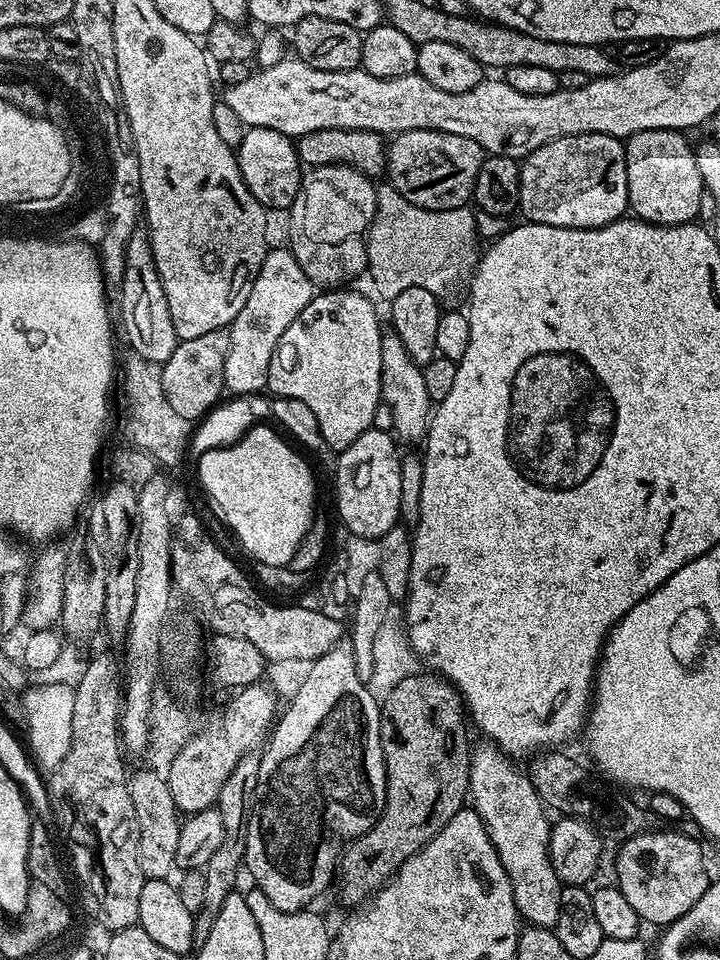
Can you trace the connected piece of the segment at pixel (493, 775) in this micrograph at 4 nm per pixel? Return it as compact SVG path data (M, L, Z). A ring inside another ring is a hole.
M499 747L480 748L471 753L468 765L468 790L471 803L476 813L483 818L488 827L488 835L492 838L492 845L499 854L504 864L508 877L512 882L516 909L520 911L521 917L529 925L537 928L555 929L558 922L558 910L560 909L560 890L562 887L561 877L548 865L550 861L550 819L544 813L546 804L540 800L535 792L531 780L525 773L515 768L513 761L500 751Z

